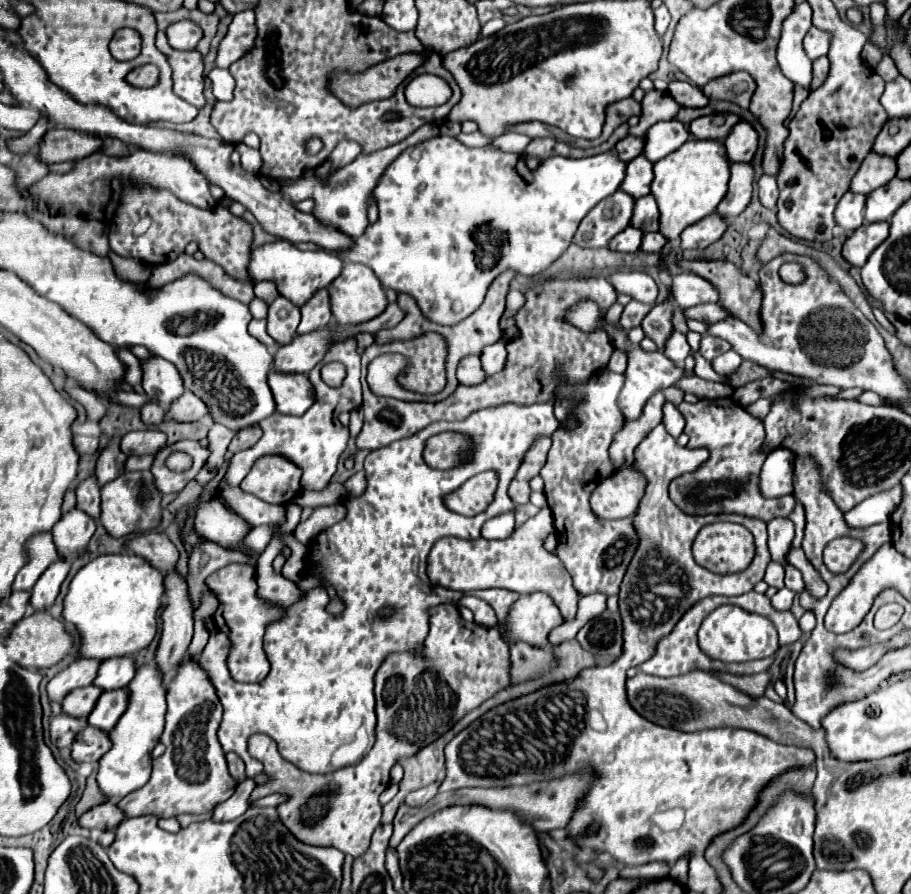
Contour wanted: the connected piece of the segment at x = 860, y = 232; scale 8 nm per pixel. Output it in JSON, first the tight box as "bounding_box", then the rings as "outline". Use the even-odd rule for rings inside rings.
{"bounding_box":[842,222,890,268],"outline":[[[866,222],[860,228],[856,228],[854,234],[848,236],[844,244],[844,250],[842,250],[844,258],[852,266],[862,268],[868,256],[878,248],[878,244],[888,238],[888,228],[890,228],[890,222],[876,222],[876,224]]]}

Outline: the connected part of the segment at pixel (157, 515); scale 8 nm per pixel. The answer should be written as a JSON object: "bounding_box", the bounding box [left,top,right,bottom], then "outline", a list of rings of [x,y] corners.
{"bounding_box":[100,472,162,538],"outline":[[[126,472],[102,488],[102,518],[100,524],[112,538],[150,532],[162,522],[162,494],[152,480],[152,472]]]}

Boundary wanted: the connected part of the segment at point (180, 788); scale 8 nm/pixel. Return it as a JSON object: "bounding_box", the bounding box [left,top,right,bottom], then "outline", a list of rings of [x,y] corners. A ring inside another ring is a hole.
{"bounding_box":[118,660,236,818],"outline":[[[192,660],[180,664],[180,670],[176,674],[176,678],[168,686],[166,702],[168,702],[166,728],[164,728],[164,734],[160,738],[160,742],[166,746],[166,752],[152,762],[154,770],[152,770],[150,782],[144,788],[134,790],[130,796],[126,796],[118,802],[118,806],[126,812],[128,818],[144,816],[144,814],[154,814],[158,818],[170,818],[170,816],[178,816],[178,814],[212,812],[216,804],[228,800],[236,790],[236,782],[228,774],[226,754],[220,748],[220,742],[218,742],[218,736],[216,736],[220,720],[222,720],[222,704],[218,702],[216,690],[212,686],[208,674]]]}

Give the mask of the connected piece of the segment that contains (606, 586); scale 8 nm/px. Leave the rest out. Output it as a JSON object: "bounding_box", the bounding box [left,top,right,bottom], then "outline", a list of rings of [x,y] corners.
{"bounding_box":[540,370,638,596],"outline":[[[610,370],[590,376],[582,382],[566,382],[562,376],[556,380],[556,388],[560,388],[562,398],[576,402],[572,414],[578,418],[578,426],[572,430],[558,426],[558,430],[552,434],[552,448],[548,452],[546,466],[540,470],[540,476],[544,480],[544,496],[554,516],[558,558],[570,572],[572,586],[580,596],[592,592],[602,592],[608,596],[618,594],[620,582],[638,544],[638,532],[632,524],[632,518],[600,520],[594,516],[588,504],[590,494],[600,480],[606,480],[614,472],[608,448],[614,440],[614,434],[624,426],[624,414],[616,404],[622,386],[624,376]]]}

